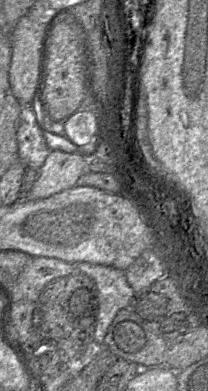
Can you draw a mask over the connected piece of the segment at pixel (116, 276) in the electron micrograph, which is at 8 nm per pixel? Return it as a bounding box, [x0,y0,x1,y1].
[74,263,134,344]

